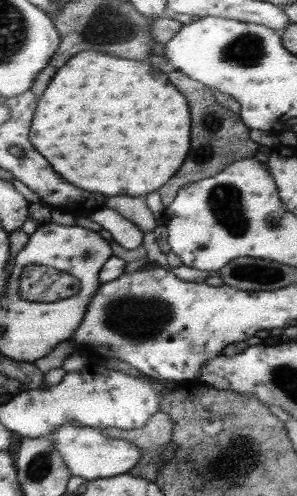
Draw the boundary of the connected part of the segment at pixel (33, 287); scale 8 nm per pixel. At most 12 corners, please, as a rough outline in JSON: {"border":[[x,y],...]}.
{"border":[[26,266],[22,297],[59,302],[79,296],[83,282],[51,266]]}

